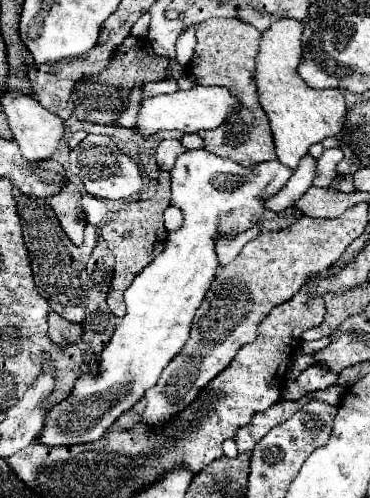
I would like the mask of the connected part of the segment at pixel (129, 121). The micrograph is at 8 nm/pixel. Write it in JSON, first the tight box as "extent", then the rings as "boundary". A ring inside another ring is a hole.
{"extent":[114,83,143,128],"boundary":[[[139,83],[134,86],[130,93],[126,109],[122,112],[120,118],[114,122],[114,125],[126,128],[134,127],[136,123],[137,113],[141,105],[141,92],[143,86],[143,83]]]}

